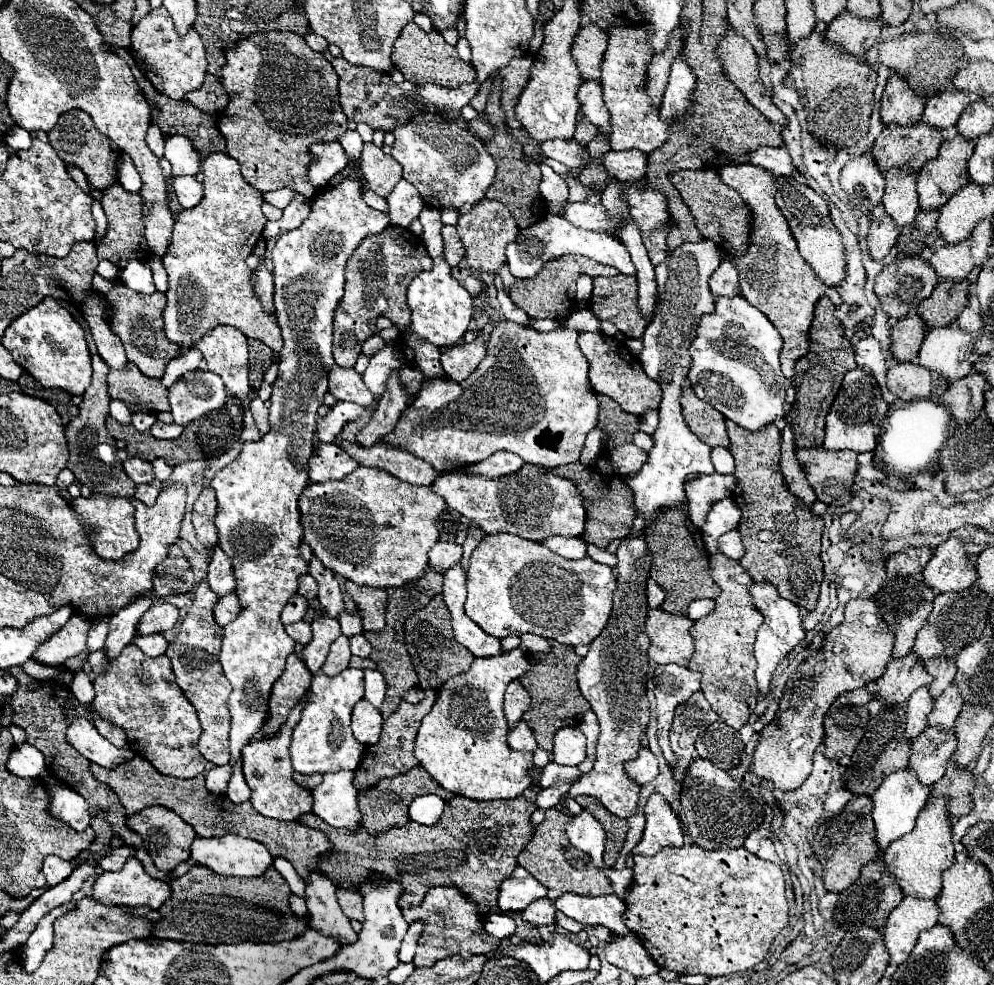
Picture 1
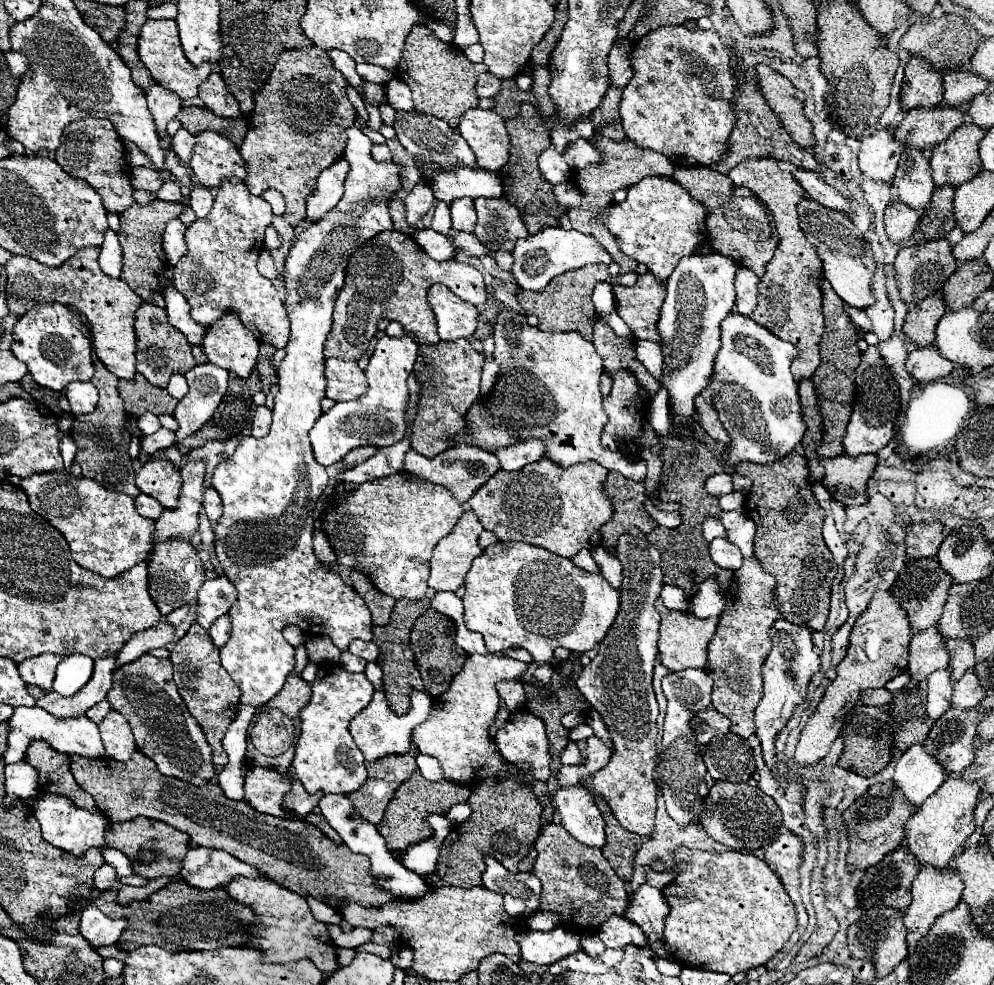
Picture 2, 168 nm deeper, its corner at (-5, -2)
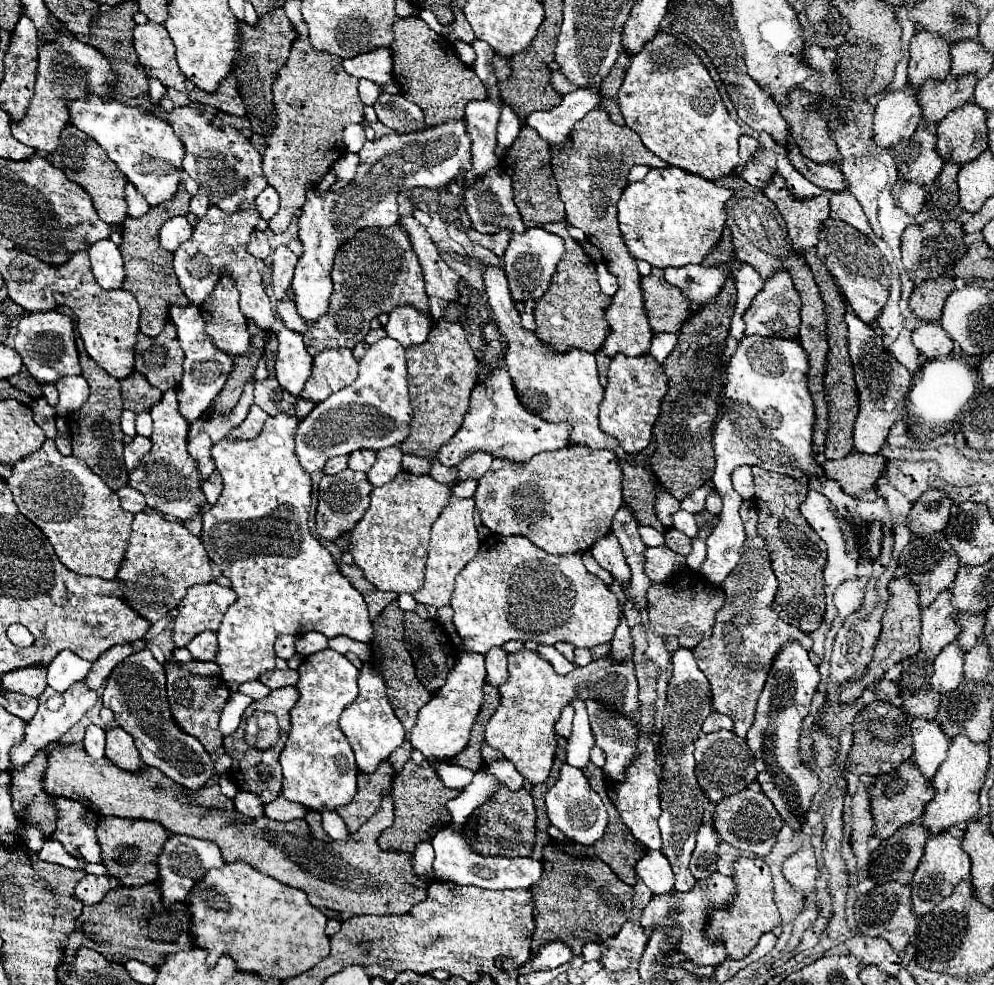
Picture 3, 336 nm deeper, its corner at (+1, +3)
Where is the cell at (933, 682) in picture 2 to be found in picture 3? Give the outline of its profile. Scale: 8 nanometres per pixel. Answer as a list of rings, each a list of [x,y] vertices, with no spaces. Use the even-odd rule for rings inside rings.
[[[956,641],[946,645],[938,657],[934,659],[934,675],[932,687],[938,693],[948,693],[962,681],[962,665],[964,665],[964,651]]]

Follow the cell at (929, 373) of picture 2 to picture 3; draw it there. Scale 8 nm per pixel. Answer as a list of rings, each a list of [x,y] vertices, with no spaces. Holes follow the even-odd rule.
[[[922,323],[914,333],[912,333],[914,345],[920,349],[926,361],[932,361],[934,357],[940,355],[950,355],[952,353],[952,339],[948,333],[942,329],[940,323]]]

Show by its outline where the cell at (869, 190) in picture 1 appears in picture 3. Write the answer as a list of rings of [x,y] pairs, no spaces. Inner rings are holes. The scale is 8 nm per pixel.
[[[900,89],[900,91],[888,91],[886,97],[878,103],[874,113],[874,141],[878,147],[894,147],[902,139],[908,139],[916,127],[922,121],[922,107],[918,103],[918,91],[916,89]]]

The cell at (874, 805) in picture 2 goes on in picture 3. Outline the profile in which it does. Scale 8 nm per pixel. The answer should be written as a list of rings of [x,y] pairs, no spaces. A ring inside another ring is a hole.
[[[904,761],[896,773],[878,775],[876,783],[870,787],[870,803],[872,803],[872,815],[876,823],[876,837],[886,839],[894,835],[902,825],[912,823],[916,817],[922,815],[928,801],[934,799],[934,785],[930,779],[926,779],[914,761]]]

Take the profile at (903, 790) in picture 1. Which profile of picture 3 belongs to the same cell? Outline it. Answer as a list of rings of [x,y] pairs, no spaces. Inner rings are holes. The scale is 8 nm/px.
[[[926,717],[912,719],[912,739],[914,739],[912,761],[918,765],[922,775],[926,775],[926,779],[932,779],[940,763],[948,755],[950,739],[946,737],[936,719]]]

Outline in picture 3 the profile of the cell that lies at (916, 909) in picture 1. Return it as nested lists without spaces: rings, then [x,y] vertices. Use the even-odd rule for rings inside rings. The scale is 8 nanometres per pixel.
[[[950,831],[930,835],[928,843],[926,843],[924,857],[920,859],[920,865],[912,879],[912,903],[914,903],[916,915],[928,913],[944,897],[948,897],[958,881],[970,877],[970,867],[972,867],[970,855],[966,855],[966,851],[962,849],[962,837],[954,837]]]

